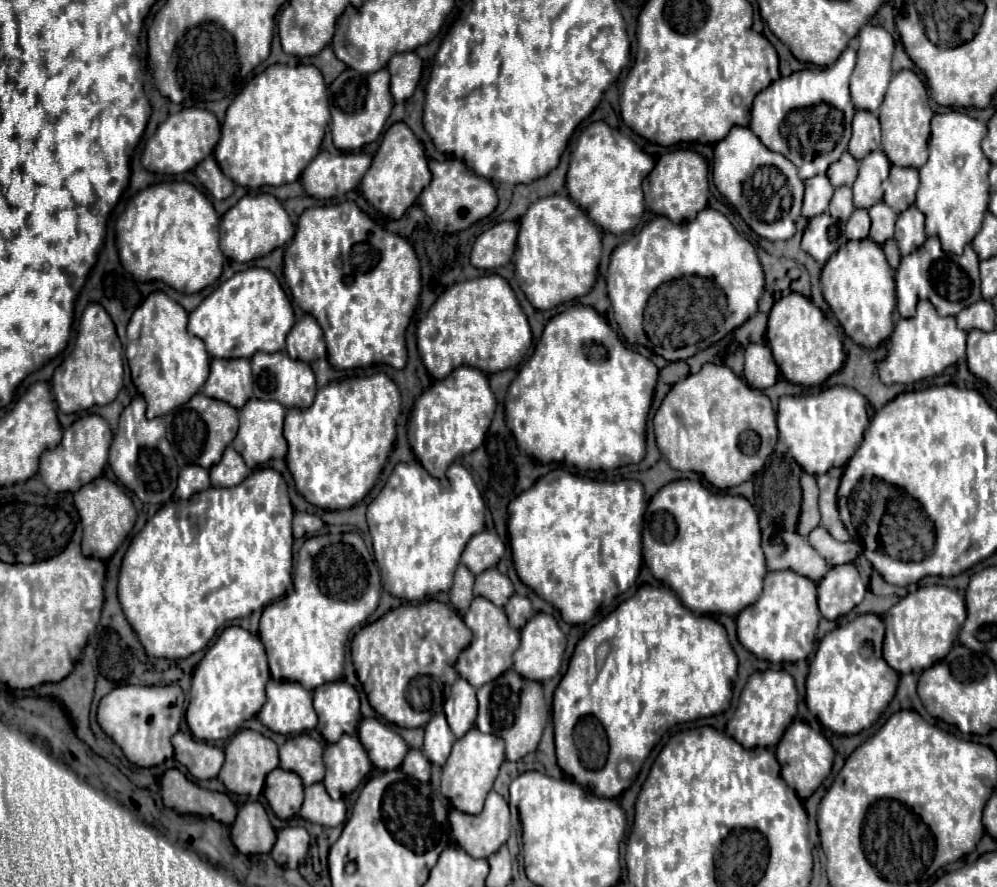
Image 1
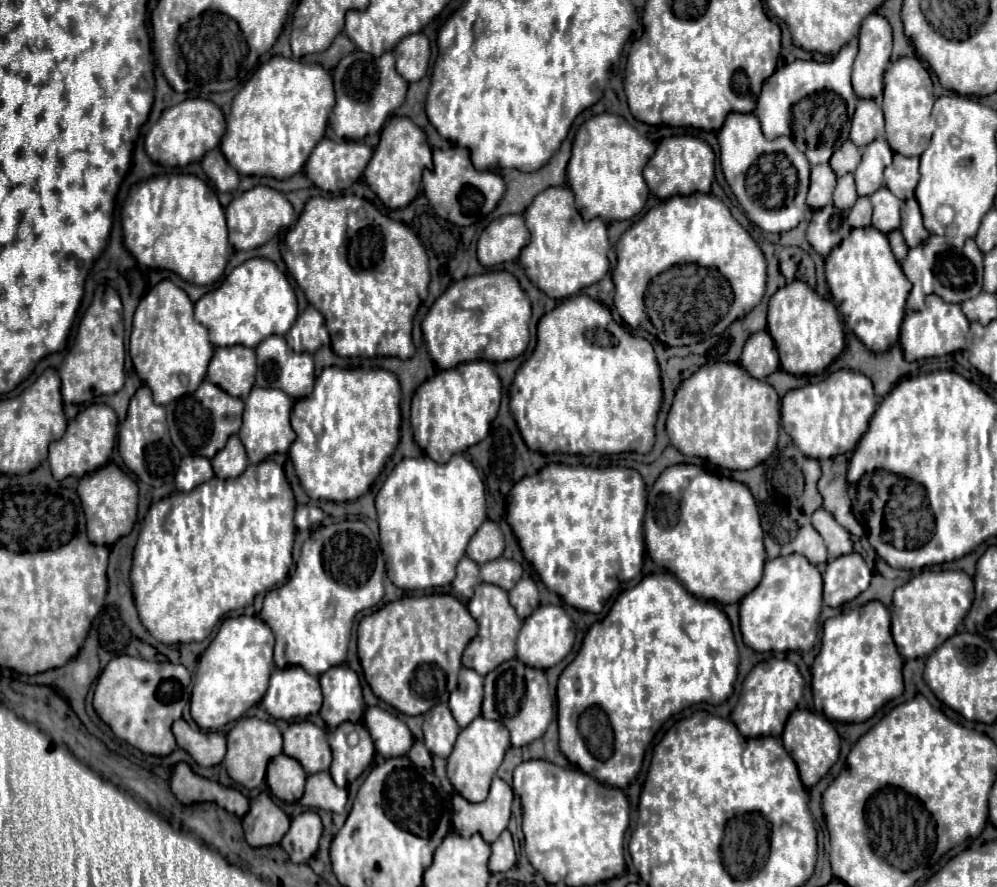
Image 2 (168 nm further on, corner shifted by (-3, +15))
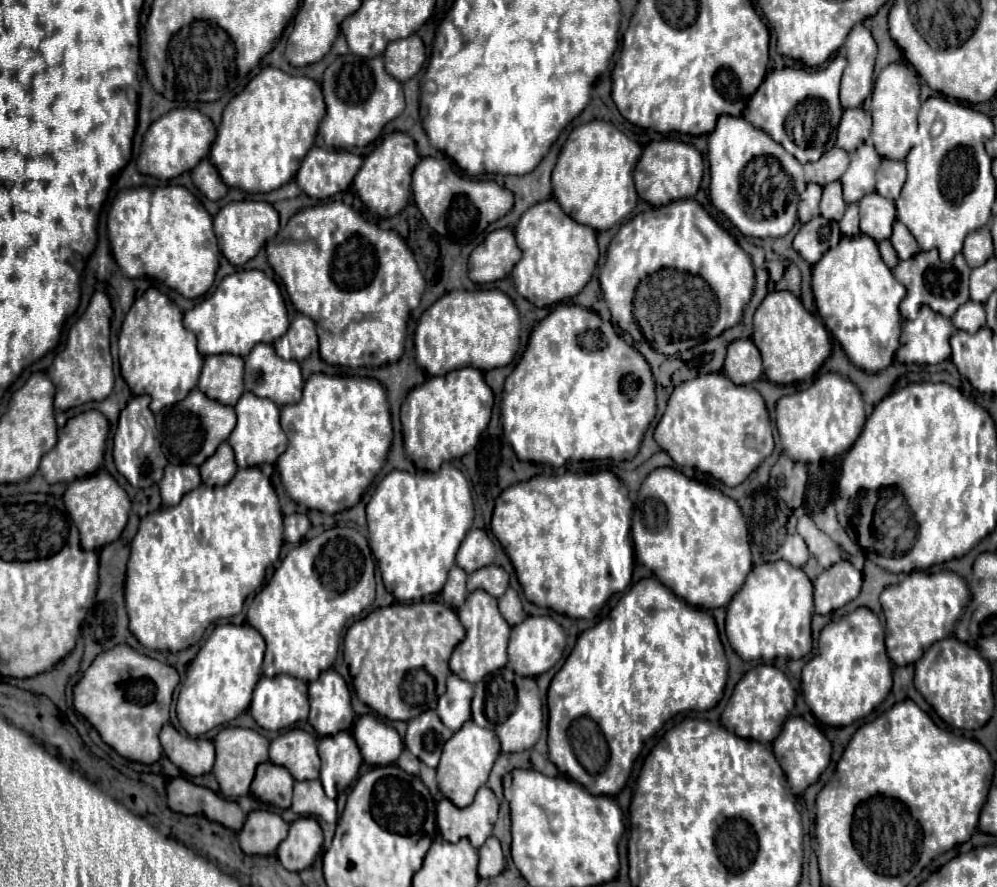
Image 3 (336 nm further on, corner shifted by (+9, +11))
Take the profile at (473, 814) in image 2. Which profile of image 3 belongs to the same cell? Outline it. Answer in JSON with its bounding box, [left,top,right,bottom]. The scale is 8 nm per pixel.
[438,787,498,849]

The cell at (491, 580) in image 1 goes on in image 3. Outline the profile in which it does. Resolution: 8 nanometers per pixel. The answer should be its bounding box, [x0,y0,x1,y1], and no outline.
[468,565,508,597]

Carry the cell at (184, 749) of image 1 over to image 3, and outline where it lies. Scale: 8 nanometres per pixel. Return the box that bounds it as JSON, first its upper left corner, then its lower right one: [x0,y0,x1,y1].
[160,723,214,777]

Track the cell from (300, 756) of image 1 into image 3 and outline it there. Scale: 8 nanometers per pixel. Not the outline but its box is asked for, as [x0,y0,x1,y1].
[270,729,320,781]

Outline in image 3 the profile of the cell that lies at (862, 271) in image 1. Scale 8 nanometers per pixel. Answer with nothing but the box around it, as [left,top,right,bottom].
[812,237,906,373]

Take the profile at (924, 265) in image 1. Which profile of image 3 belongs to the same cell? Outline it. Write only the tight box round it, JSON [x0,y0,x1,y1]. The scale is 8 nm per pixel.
[892,249,970,319]

